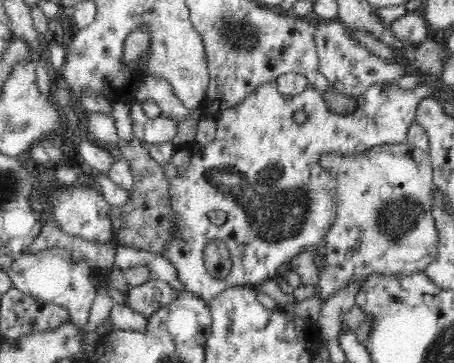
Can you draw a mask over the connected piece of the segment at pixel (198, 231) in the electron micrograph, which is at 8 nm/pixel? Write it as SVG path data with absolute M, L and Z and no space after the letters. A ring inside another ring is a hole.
M274 79L264 80L262 84L258 84L256 88L252 88L250 92L246 93L244 100L237 101L236 104L221 109L216 115L218 124L216 139L203 146L192 142L184 144L183 147L178 148L175 159L166 167L167 179L170 181L167 201L165 202L165 208L168 208L167 218L169 229L168 236L164 238L161 244L160 254L166 259L169 266L172 267L173 278L176 278L177 282L180 282L180 286L184 287L184 291L188 291L188 294L194 295L196 299L209 303L219 294L222 294L227 288L241 285L258 288L264 281L271 279L275 275L280 275L293 258L300 256L303 252L316 248L317 245L326 239L327 234L332 230L332 225L336 220L338 208L336 184L339 183L340 173L336 173L336 169L324 168L324 163L327 163L328 159L335 158L353 159L358 155L363 155L368 152L371 148L408 143L407 132L410 124L415 122L415 110L418 103L424 97L433 96L434 91L432 89L430 85L422 83L418 84L414 89L407 91L401 89L396 82L380 81L357 98L359 107L355 115L342 117L330 111L324 95L313 88L309 87L298 93L286 93L279 87L277 79ZM296 112L304 112L304 114L307 114L307 119L304 123L298 124L298 122L294 120L294 114L296 114ZM218 209L222 210L222 212L226 212L226 221L224 224L220 224L220 226L214 224L214 222L210 222L210 212L214 212L214 210ZM216 240L222 240L222 242L226 244L226 248L228 248L228 252L230 253L230 259L232 260L230 273L226 278L222 279L218 279L214 274L210 274L206 269L206 262L204 262L204 250L206 250L206 246L208 246L210 242L216 242Z

